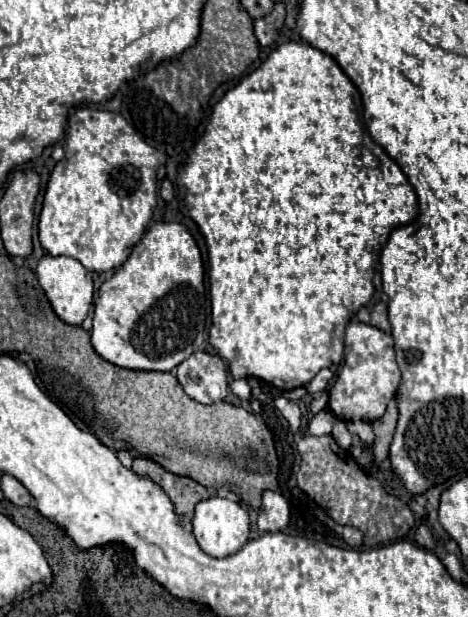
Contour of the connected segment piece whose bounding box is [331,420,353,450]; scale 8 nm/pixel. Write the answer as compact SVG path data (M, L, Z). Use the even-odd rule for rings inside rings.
M341 420L335 424L335 428L333 428L331 434L333 434L335 442L337 442L343 450L347 450L347 448L351 446L351 442L353 442L353 440L351 440L351 434L349 434L349 430L347 430L347 426L345 426L345 422L341 422Z

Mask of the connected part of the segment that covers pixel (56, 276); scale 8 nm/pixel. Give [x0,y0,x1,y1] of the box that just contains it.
[37,254,93,326]

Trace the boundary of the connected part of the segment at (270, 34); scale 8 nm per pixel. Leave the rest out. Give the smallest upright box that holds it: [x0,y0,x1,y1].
[255,2,285,46]

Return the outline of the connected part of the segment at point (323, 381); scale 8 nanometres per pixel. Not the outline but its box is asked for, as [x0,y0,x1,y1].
[305,368,333,394]

